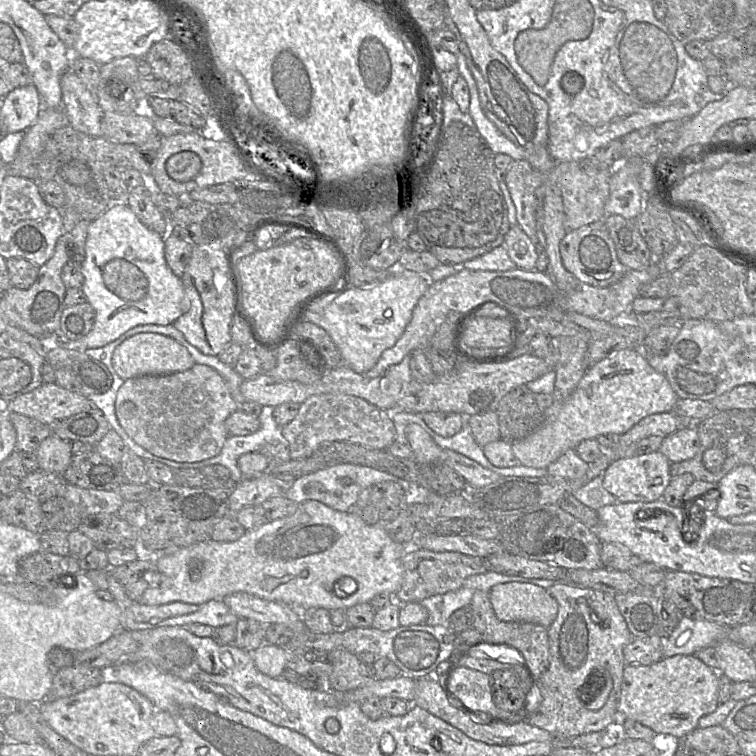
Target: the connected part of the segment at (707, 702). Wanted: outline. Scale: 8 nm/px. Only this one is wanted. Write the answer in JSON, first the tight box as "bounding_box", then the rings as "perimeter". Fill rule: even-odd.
{"bounding_box":[618,655,719,739],"perimeter":[[[695,655],[663,657],[651,665],[626,664],[623,672],[618,714],[649,727],[656,734],[670,734],[683,739],[698,727],[701,717],[719,705],[719,673]]]}

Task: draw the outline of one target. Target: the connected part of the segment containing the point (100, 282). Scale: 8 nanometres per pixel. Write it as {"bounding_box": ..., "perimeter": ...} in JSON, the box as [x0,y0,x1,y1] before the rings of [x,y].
{"bounding_box":[54,203,187,350],"perimeter":[[[113,203],[105,212],[90,221],[86,240],[86,257],[81,264],[84,283],[82,291],[96,312],[92,330],[78,341],[59,341],[54,345],[85,350],[103,347],[128,330],[146,324],[170,325],[187,312],[187,296],[181,281],[168,266],[164,256],[164,238],[145,226],[127,203]]]}

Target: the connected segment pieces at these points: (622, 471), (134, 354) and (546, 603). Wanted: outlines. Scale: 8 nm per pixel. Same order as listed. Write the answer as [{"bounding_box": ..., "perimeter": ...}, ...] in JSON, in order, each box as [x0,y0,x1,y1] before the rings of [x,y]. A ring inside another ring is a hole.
[{"bounding_box":[602,450,672,503],"perimeter":[[[659,450],[641,456],[616,460],[602,474],[603,487],[620,503],[657,501],[662,498],[672,478],[670,464],[667,457]]]},{"bounding_box":[113,333,195,381],"perimeter":[[[140,333],[123,341],[113,352],[115,372],[125,381],[144,375],[166,375],[182,372],[195,365],[188,350],[174,339],[157,333]]]},{"bounding_box":[489,583,558,628],"perimeter":[[[502,583],[489,593],[496,617],[504,622],[526,622],[548,628],[558,613],[558,602],[546,589],[534,584]]]}]

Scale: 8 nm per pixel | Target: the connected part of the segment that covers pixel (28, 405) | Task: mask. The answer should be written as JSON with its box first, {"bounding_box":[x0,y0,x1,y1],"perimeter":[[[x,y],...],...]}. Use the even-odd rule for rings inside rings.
{"bounding_box":[9,382,92,427],"perimeter":[[[55,382],[43,383],[9,402],[9,412],[25,415],[50,427],[92,407],[88,398]]]}

